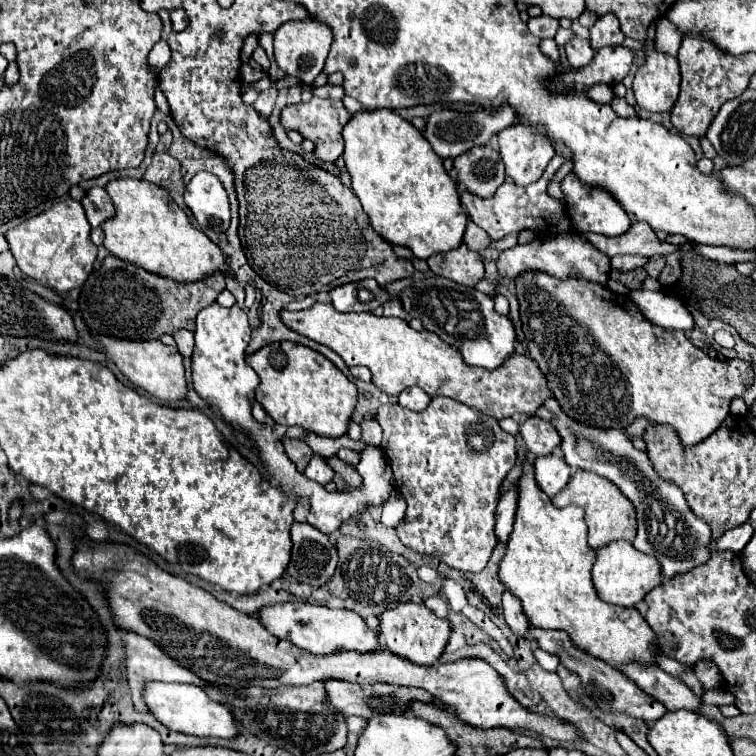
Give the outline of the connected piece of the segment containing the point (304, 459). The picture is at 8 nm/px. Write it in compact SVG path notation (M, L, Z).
M282 437L280 441L284 445L286 455L294 461L294 465L298 467L298 471L302 473L304 467L308 465L310 457L312 457L312 449L304 441L300 441L300 439L286 439L286 437Z

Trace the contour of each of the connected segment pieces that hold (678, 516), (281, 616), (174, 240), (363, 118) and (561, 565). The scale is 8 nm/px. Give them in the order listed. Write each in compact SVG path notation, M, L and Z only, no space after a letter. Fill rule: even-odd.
M548 399L544 407L554 417L556 429L562 437L560 451L564 455L564 461L570 467L586 469L612 481L622 491L622 495L626 495L632 501L638 521L638 535L632 545L638 551L658 557L662 571L670 571L670 577L684 575L708 561L712 539L708 525L692 513L682 489L670 485L670 481L662 479L656 473L648 453L636 449L624 429L600 429L580 425L578 421L572 421L554 399Z
M282 603L274 607L264 607L260 611L260 619L270 633L292 641L296 647L308 653L324 655L324 653L336 653L344 649L358 651L358 653L374 653L380 649L378 635L364 623L360 615L348 609L330 609L314 603Z
M116 179L108 187L108 193L116 205L116 217L102 225L106 239L104 247L118 259L132 265L142 265L148 273L168 277L176 283L200 281L216 271L234 277L234 271L226 263L224 253L202 231L194 229L186 213L172 201L172 197L158 185L144 179Z
M388 109L364 111L346 123L342 135L352 189L380 237L392 245L408 247L418 259L460 247L468 215L462 209L456 183L412 123Z
M530 461L524 463L524 473L518 479L518 493L514 531L510 533L506 555L500 561L498 577L504 587L520 599L528 621L538 629L558 629L568 633L578 649L616 669L632 661L654 665L654 657L662 649L656 633L638 609L628 609L628 619L620 619L620 613L626 607L600 601L592 585L596 551L588 545L584 509L578 505L568 505L564 509L554 507L550 497L538 489Z

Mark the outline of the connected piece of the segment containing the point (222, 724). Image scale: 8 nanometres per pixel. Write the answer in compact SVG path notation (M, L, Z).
M156 681L146 685L144 699L148 703L148 709L156 715L156 719L172 731L196 735L196 737L220 737L220 739L234 739L240 735L240 729L236 727L236 719L232 711L226 705L212 701L202 687Z

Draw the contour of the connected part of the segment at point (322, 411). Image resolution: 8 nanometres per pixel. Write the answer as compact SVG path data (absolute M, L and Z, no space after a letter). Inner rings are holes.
M280 341L264 345L264 349L248 355L246 363L260 377L254 397L274 423L288 427L298 425L322 437L340 437L348 431L358 391L356 385L348 381L348 377L324 355L300 343Z

